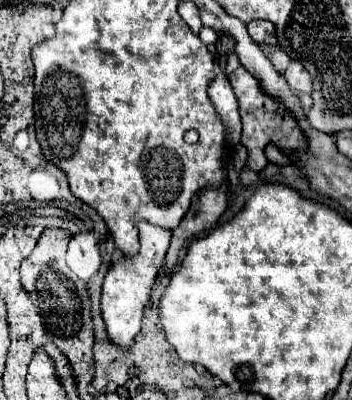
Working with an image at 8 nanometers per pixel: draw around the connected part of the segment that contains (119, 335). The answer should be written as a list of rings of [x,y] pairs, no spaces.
[[[141,221],[139,223],[139,241],[141,249],[137,255],[125,257],[121,255],[107,271],[105,281],[103,281],[103,295],[101,295],[101,309],[103,309],[103,319],[107,325],[109,337],[121,345],[121,347],[131,347],[135,335],[141,329],[141,319],[143,319],[143,307],[149,299],[151,285],[155,283],[155,277],[163,265],[165,253],[169,249],[171,241],[171,231],[165,231],[163,227],[151,227],[151,223]]]

